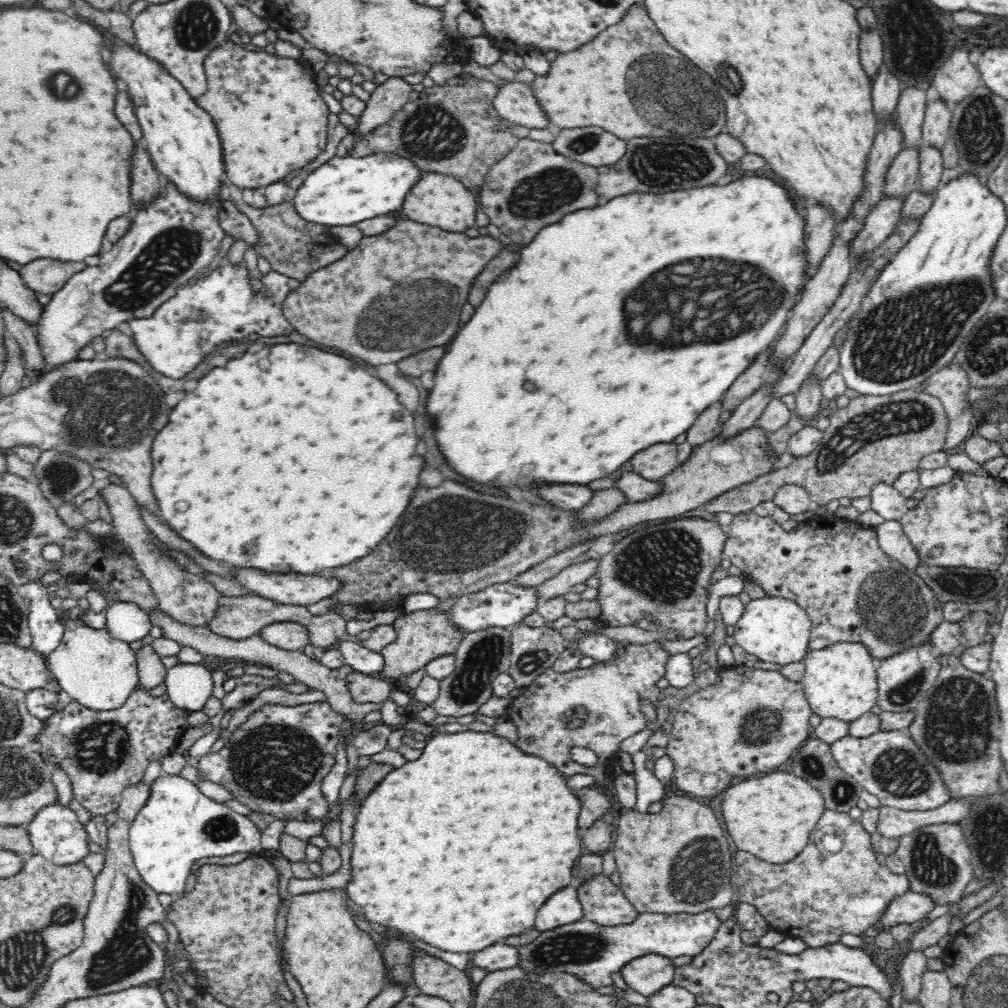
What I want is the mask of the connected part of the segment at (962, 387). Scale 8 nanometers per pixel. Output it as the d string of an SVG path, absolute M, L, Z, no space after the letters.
M950 361L923 383L924 390L920 392L940 399L948 414L948 432L942 451L961 451L963 442L969 437L970 422L976 414L967 395L972 387L968 373L957 362Z

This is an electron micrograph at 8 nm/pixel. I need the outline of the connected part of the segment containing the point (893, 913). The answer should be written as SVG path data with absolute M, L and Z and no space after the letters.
M908 892L894 899L881 916L884 930L899 924L912 924L926 918L934 910L934 900L924 893Z

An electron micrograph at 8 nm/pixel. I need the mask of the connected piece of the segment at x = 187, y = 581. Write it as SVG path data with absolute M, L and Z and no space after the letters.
M109 482L101 484L100 495L107 502L111 512L114 535L130 550L137 567L157 598L157 608L174 617L178 622L195 627L206 627L218 608L222 595L204 576L196 576L183 570L172 556L168 555L166 544L162 543L142 519L140 507L123 484Z

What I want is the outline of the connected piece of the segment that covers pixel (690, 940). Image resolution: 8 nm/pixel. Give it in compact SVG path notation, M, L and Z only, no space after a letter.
M712 909L701 913L639 913L632 924L610 927L580 920L553 928L532 942L517 946L518 967L528 973L571 973L594 988L607 986L610 976L635 958L658 953L665 957L695 957L704 951L717 934L720 920Z

